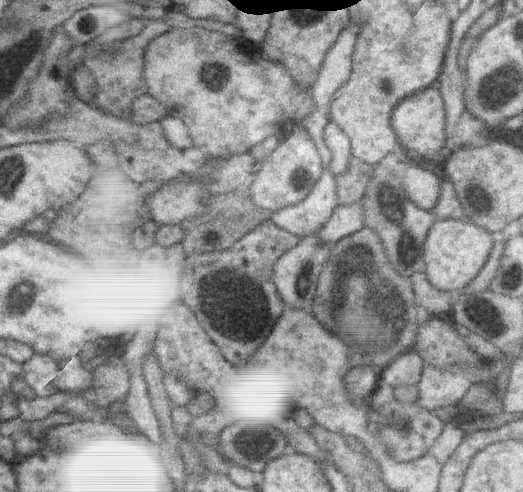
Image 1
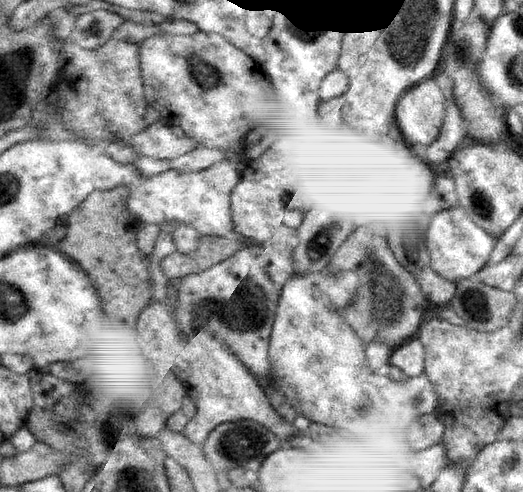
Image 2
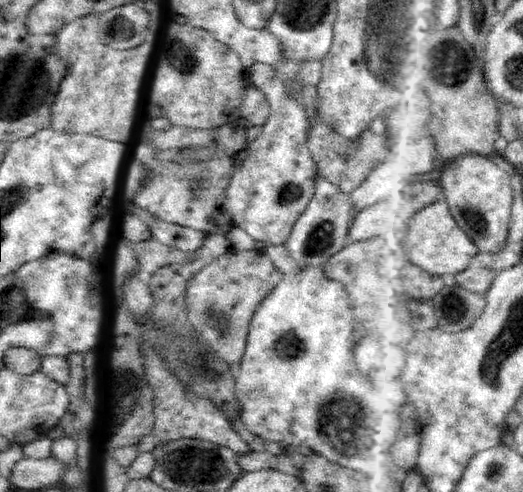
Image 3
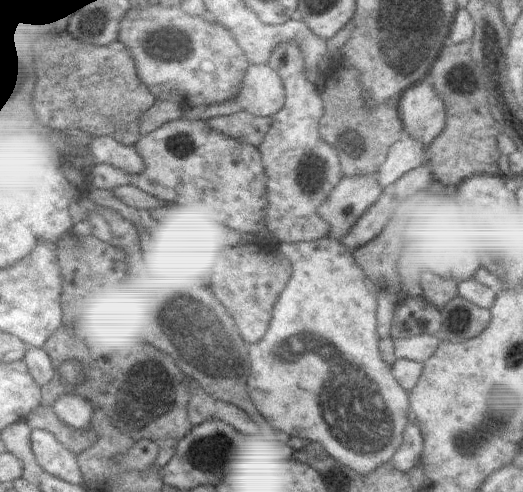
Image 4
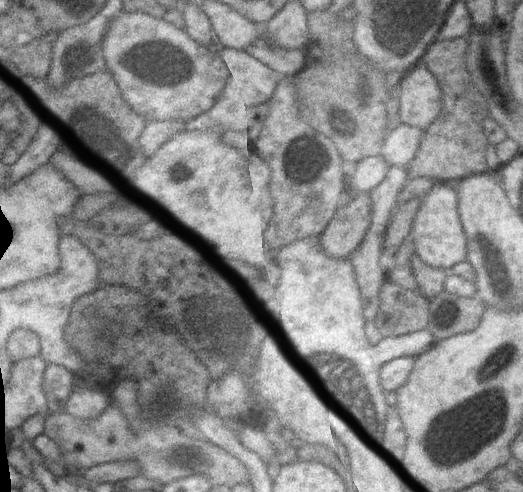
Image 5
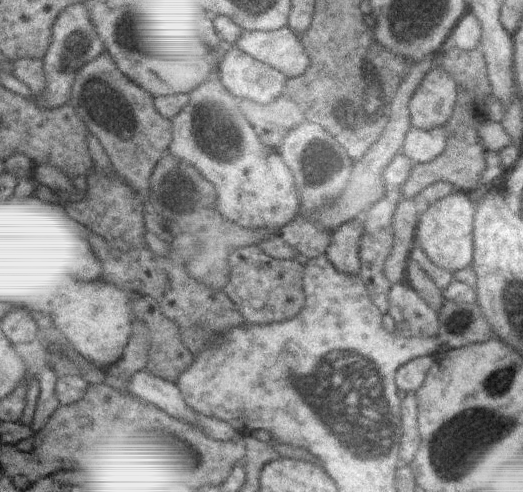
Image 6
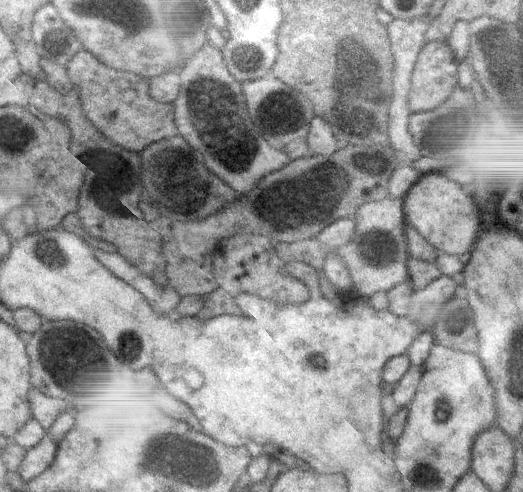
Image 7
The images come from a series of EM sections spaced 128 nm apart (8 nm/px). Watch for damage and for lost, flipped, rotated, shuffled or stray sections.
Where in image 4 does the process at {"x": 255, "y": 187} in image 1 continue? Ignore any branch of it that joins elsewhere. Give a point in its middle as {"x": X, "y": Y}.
{"x": 301, "y": 170}

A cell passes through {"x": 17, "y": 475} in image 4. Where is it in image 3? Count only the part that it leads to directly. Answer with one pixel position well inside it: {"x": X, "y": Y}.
{"x": 30, "y": 475}

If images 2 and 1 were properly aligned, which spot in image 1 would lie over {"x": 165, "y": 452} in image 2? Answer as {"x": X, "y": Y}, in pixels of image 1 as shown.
{"x": 165, "y": 457}

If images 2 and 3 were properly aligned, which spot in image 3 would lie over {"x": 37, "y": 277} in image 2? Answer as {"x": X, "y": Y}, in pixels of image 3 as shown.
{"x": 69, "y": 275}

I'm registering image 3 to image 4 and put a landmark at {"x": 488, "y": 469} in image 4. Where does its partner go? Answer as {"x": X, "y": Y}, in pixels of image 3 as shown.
{"x": 481, "y": 459}

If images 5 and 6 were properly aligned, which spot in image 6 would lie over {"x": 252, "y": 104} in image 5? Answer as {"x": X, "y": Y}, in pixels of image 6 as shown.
{"x": 263, "y": 110}

